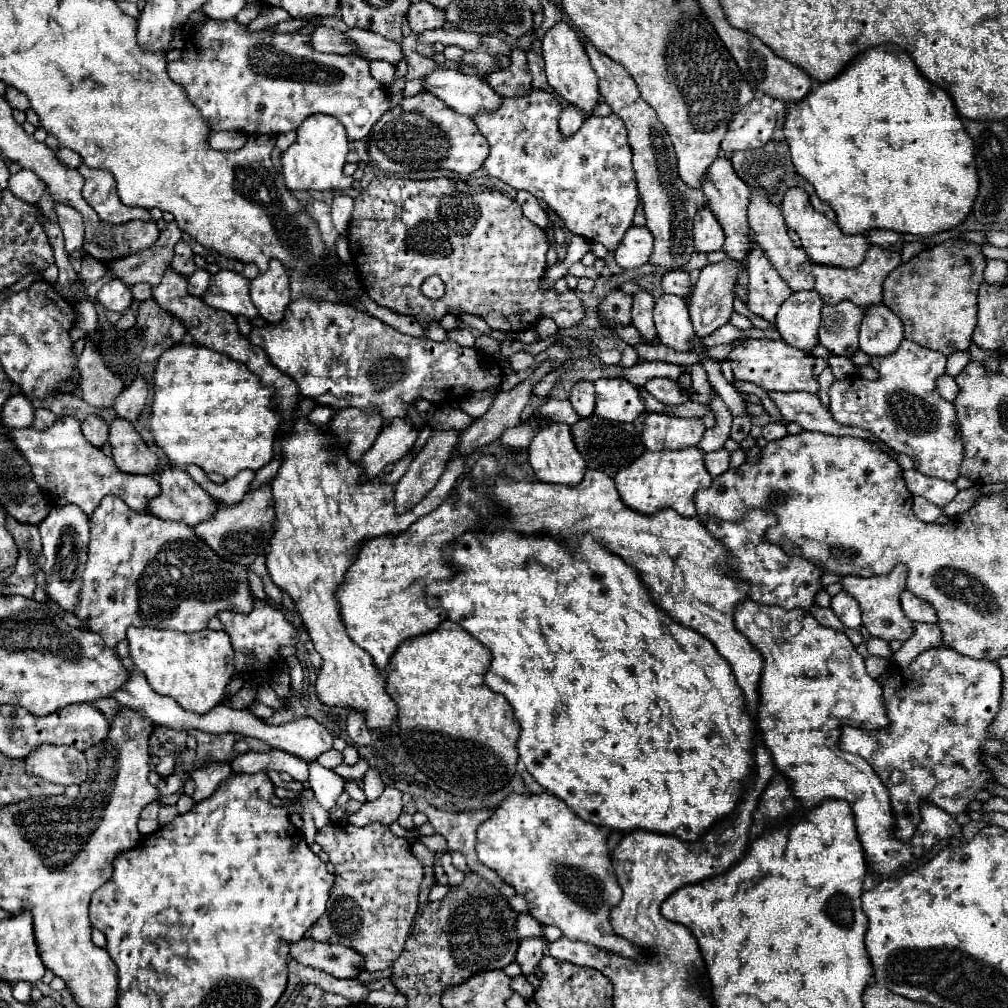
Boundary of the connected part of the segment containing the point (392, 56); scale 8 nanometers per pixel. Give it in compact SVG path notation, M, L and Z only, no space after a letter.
M349 30L349 38L363 50L363 58L367 60L387 60L391 64L397 64L405 58L403 48L397 42L391 42L383 38L381 34L371 34L369 30Z

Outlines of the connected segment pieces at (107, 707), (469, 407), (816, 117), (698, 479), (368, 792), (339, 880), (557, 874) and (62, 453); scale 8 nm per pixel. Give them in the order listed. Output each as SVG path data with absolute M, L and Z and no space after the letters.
M103 698L103 700L97 700L95 704L93 704L107 720L111 718L111 716L115 716L117 714L117 710L119 710L119 704L115 704L113 702L113 698Z
M475 392L475 394L471 394L469 400L461 400L459 408L465 414L469 414L471 418L479 418L479 416L483 416L487 412L487 408L491 406L493 398L495 398L493 392Z
M891 44L875 46L875 48L867 50L865 54L855 58L837 78L833 78L825 84L819 84L817 88L811 90L811 94L805 100L797 102L797 106L793 106L793 110L787 112L785 138L791 148L793 166L807 182L813 184L817 196L823 202L831 204L831 208L837 214L837 224L839 224L841 232L847 236L865 234L865 230L873 230L873 228L895 230L901 234L917 234L917 236L939 234L939 232L959 226L971 212L975 196L979 194L979 176L977 176L977 166L975 166L975 156L973 156L973 142L971 142L971 136L965 132L963 120L959 118L959 114L953 106L953 100L949 98L949 94L943 88L935 86L933 82L927 82L927 78L923 78L919 74L915 64L911 62L911 56L905 50L891 46Z
M699 448L645 452L641 458L637 458L631 466L619 470L615 476L615 484L623 504L647 516L653 516L665 508L673 508L677 514L687 518L695 516L695 492L699 488L709 488L713 482L711 474L707 474L705 470L703 456L705 454Z
M369 768L367 776L365 776L365 786L363 786L365 798L367 798L367 800L377 800L377 798L383 794L383 788L385 788L385 784L381 782L379 772L373 770L373 768Z
M379 822L363 828L351 824L327 824L325 828L317 830L315 842L321 844L323 852L329 854L329 862L335 866L335 886L331 888L327 912L311 928L311 938L329 944L345 944L359 950L359 954L365 956L365 970L369 972L389 968L391 962L399 958L407 932L411 930L413 916L419 908L419 886L425 870L413 856L411 844L395 836L389 826Z
M513 794L493 812L493 816L483 822L477 830L477 856L479 860L505 878L509 886L521 894L527 904L531 916L543 926L551 924L561 928L561 932L571 940L591 942L597 948L615 950L625 958L639 958L643 952L637 946L631 946L627 940L615 936L609 924L609 910L619 904L621 888L615 880L613 866L607 852L607 830L599 826L591 826L583 822L563 800L551 794L537 796L521 796Z
M69 416L59 418L47 430L35 430L35 428L11 430L11 438L19 446L21 454L31 462L35 482L49 494L55 506L75 504L87 516L91 516L93 510L101 504L101 500L113 494L121 496L127 502L127 506L131 506L133 510L145 512L147 502L159 494L159 484L153 476L123 474L115 466L113 458L105 456L101 450L95 450L95 446L91 446L83 438L81 422L75 418Z

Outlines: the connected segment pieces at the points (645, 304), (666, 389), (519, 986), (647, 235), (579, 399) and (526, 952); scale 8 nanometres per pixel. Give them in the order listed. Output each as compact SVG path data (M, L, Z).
M641 290L641 292L633 295L633 299L632 324L641 334L645 344L653 344L657 340L657 330L655 330L655 324L653 324L655 298L649 292Z
M667 378L649 380L647 392L663 404L687 404L689 402L689 392L685 388L679 390L679 384L675 380L667 380Z
M521 974L521 976L515 976L513 980L511 980L511 988L513 988L513 992L517 992L517 994L521 994L525 1000L531 1000L533 998L533 992L535 992L535 988L527 982L527 978Z
M631 226L619 248L615 250L615 262L623 268L623 270L631 270L631 268L639 268L643 264L647 264L647 258L651 256L653 250L653 236L645 226Z
M577 382L571 388L569 402L581 418L589 418L595 410L595 386L593 382Z
M525 938L517 950L517 962L521 964L523 974L533 974L539 960L543 958L543 948L547 946L547 940L541 938Z

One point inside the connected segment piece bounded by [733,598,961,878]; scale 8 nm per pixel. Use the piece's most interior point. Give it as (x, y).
(814, 683)

